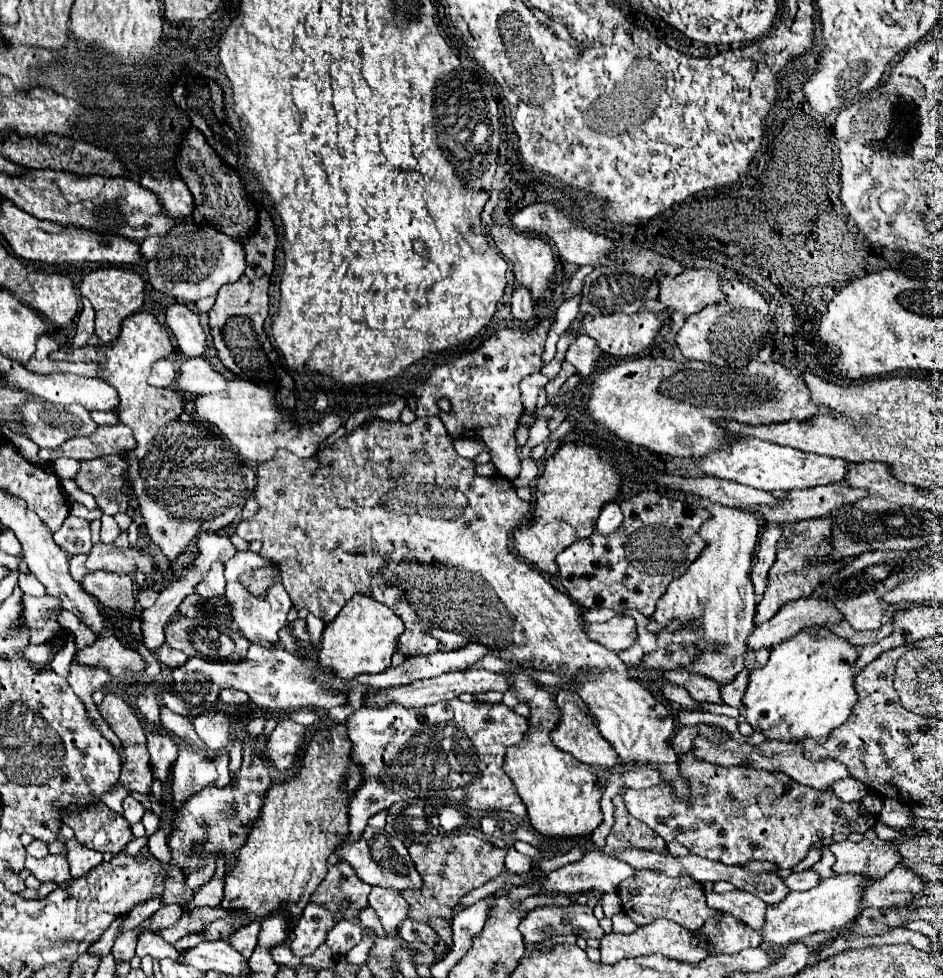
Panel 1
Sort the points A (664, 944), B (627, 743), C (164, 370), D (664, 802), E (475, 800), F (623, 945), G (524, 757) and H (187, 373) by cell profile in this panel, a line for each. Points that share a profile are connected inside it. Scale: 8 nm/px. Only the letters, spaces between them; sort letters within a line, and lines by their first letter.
A F
B
C
D
E
G
H

